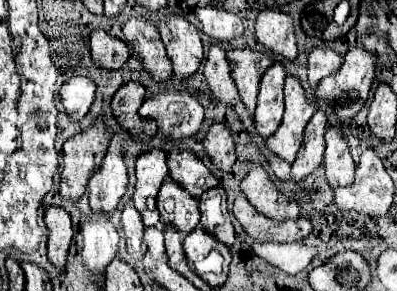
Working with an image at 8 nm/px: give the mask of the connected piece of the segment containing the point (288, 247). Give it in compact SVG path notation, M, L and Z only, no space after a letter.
M254 243L254 253L262 257L266 263L278 267L288 275L296 275L310 265L316 255L314 247L304 243Z

